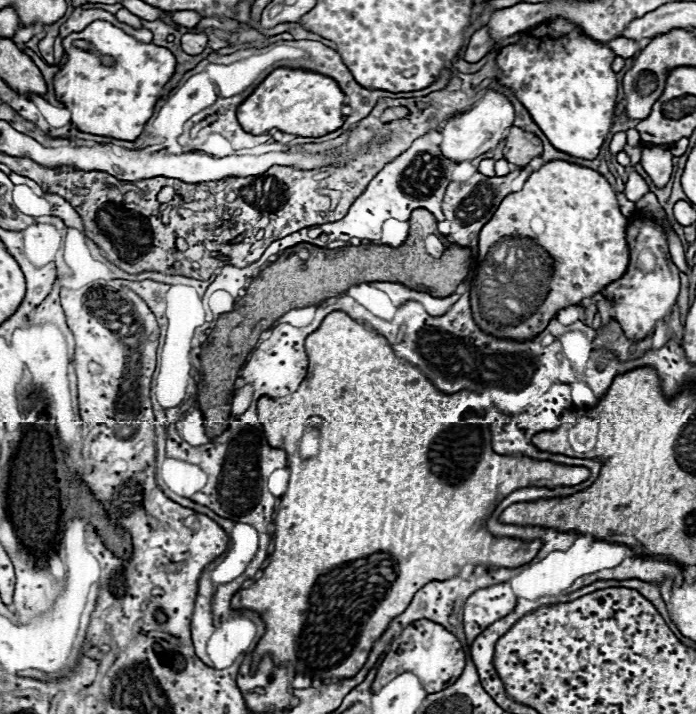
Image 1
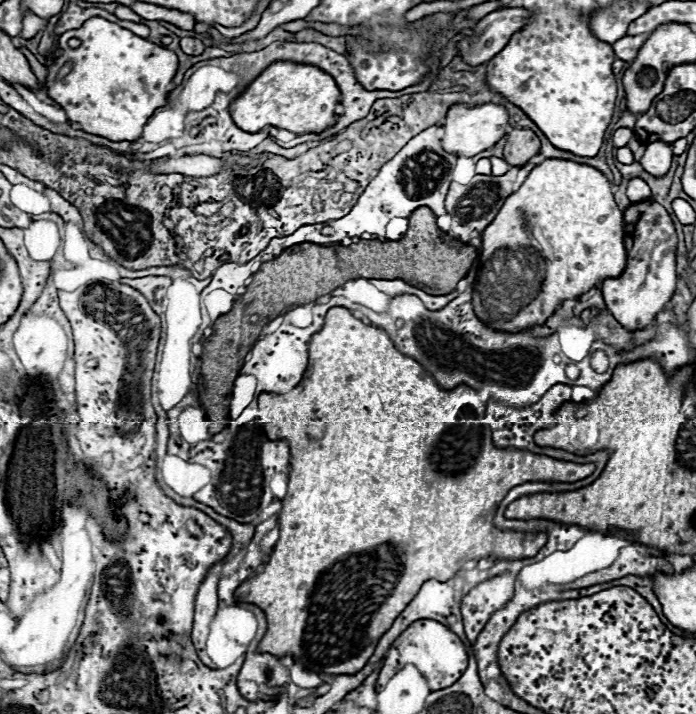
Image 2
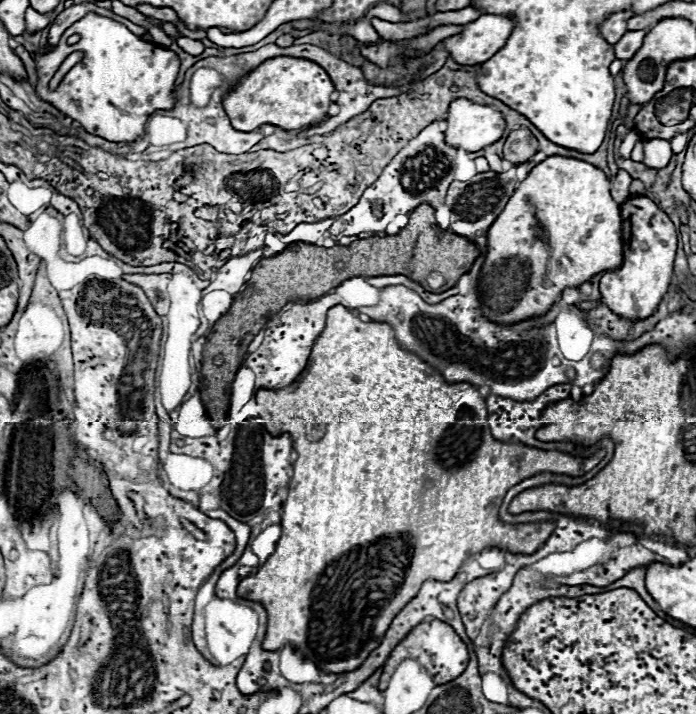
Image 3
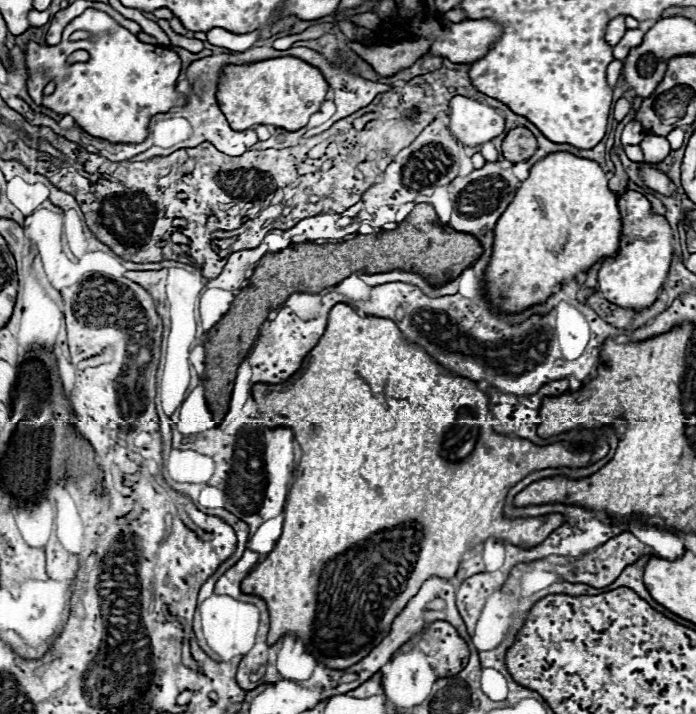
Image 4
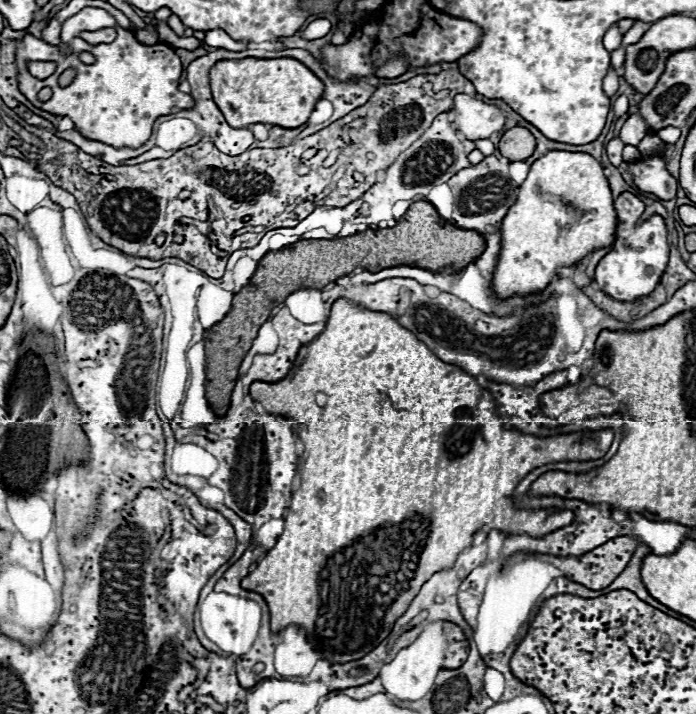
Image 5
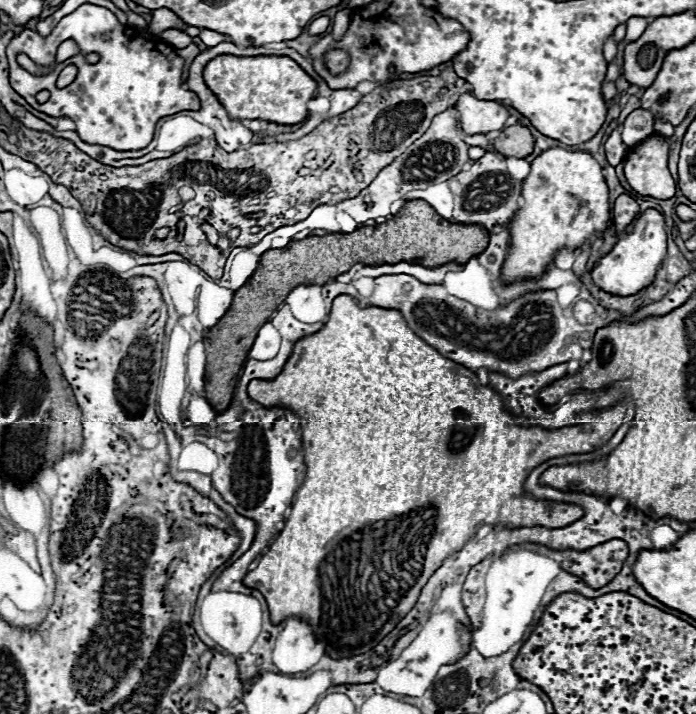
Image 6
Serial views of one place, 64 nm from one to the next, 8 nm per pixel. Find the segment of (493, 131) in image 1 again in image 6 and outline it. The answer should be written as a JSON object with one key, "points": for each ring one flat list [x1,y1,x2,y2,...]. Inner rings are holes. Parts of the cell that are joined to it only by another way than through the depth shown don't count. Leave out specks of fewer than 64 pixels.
{"points":[[462,94,456,102,460,112,460,126,468,136,502,130,508,110,494,100,476,100,474,94]]}

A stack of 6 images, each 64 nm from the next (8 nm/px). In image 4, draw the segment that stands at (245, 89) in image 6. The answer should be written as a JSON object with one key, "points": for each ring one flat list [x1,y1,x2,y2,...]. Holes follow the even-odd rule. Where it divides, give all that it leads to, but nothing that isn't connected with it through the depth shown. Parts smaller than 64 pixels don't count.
{"points":[[282,56,244,66,226,66,216,98,234,130,272,124,294,132,306,126,312,114,320,112,320,104,326,100,328,88,326,78,316,66,294,56]]}

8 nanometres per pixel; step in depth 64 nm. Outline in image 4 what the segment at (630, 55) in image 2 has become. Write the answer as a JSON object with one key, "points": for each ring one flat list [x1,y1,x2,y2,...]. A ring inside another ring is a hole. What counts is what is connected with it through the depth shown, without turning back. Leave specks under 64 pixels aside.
{"points":[[640,28,628,30,626,36,624,36,624,38,618,42,618,46,614,48,614,58,616,58,616,60,624,60,624,58,630,54,630,50,642,42,642,36,644,36,644,32,642,32]]}

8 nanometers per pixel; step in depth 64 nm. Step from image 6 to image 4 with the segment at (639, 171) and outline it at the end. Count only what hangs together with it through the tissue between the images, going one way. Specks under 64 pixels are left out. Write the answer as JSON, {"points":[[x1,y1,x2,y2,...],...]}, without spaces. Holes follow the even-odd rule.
{"points":[[644,164,644,168,642,168,640,172,642,172,644,182,646,182,648,188,652,188,652,190,664,194,664,196,672,196,672,194,674,194,676,186,672,184,672,180,670,180,666,174,658,172,654,164]]}

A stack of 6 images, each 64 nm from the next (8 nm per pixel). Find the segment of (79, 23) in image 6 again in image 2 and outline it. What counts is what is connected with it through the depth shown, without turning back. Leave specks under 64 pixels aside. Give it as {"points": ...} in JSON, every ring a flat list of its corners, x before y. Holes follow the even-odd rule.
{"points":[[90,18,78,30,60,36,60,56,48,64,48,96,58,102,70,122,80,124,88,134,108,138,112,142,134,142,142,136,146,120,156,108,166,104,166,86,174,78,178,58,154,42,138,38,126,28,104,18],[80,38,80,48,70,48,68,40],[72,62,72,70,64,80,56,80,60,66]]}

